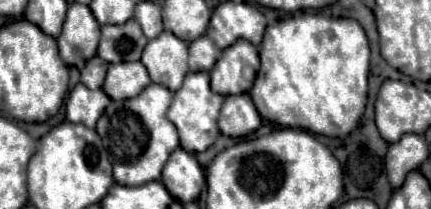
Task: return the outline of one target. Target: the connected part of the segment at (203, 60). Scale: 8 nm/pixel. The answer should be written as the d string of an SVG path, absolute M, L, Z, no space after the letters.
M200 36L198 40L186 44L188 44L188 72L210 70L216 64L218 56L222 54L222 50L208 36Z

